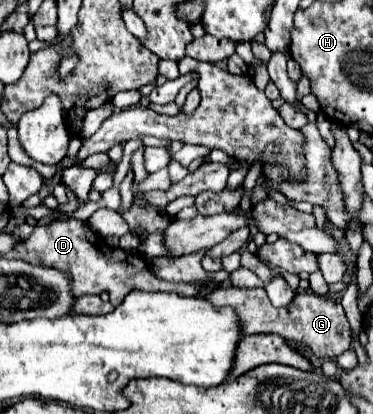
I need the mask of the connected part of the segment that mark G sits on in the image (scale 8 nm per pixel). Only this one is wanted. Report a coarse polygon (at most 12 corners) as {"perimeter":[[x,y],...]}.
{"perimeter":[[217,287],[243,333],[279,333],[339,357],[351,327],[335,295],[297,293],[273,307],[265,289]]}

